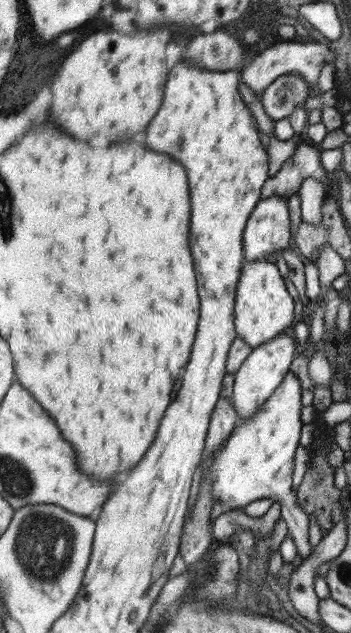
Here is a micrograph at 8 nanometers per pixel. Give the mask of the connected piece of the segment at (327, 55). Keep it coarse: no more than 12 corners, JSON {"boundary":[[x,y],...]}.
{"boundary":[[284,41],[257,53],[239,73],[260,99],[291,72],[317,83],[335,53],[314,41]]}

